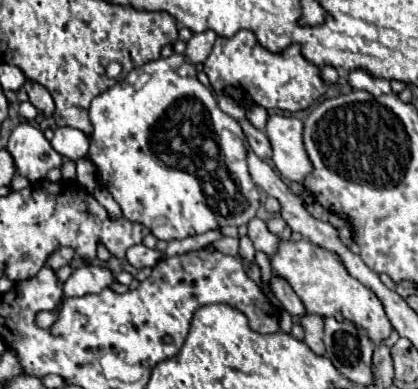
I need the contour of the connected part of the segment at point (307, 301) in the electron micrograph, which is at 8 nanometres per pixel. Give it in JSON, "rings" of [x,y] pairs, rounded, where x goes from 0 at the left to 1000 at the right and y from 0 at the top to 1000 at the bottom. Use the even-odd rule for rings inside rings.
{"rings":[[[679,617],[670,622],[665,653],[646,668],[646,679],[665,710],[694,725],[694,735],[718,761],[737,807],[761,807],[780,817],[780,812],[799,812],[799,797],[813,797],[828,823],[871,843],[895,879],[919,874],[938,859],[943,843],[919,802],[919,781],[909,781],[909,766],[880,735],[842,715],[837,699],[823,689],[813,658],[804,658],[799,648],[785,648],[780,638],[766,638],[742,617],[718,617],[718,622]]]}

